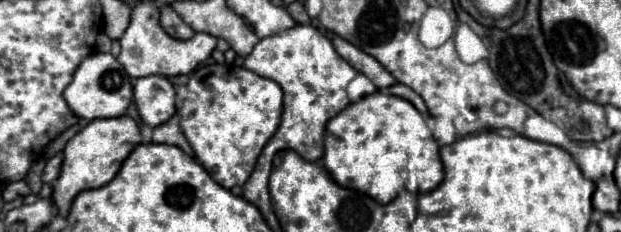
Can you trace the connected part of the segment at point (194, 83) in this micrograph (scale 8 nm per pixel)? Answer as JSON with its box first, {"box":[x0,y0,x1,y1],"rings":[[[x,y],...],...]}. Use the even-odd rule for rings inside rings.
{"box":[178,64,282,188],"rings":[[[212,64],[196,68],[186,84],[188,98],[178,110],[180,126],[190,142],[196,160],[206,168],[214,182],[224,188],[242,186],[264,148],[280,124],[282,88],[246,68]]]}

